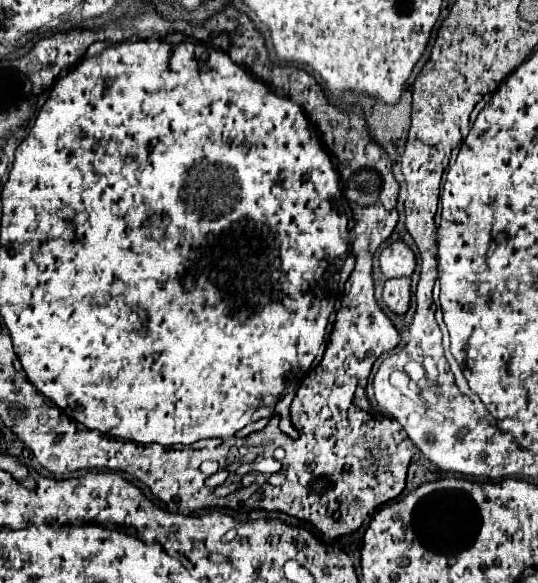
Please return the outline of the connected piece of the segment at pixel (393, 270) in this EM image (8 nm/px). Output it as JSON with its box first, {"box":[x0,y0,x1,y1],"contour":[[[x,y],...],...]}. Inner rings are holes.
{"box":[380,241,416,277],"contour":[[[394,241],[380,253],[380,269],[386,277],[410,277],[416,269],[416,255],[404,241]]]}

